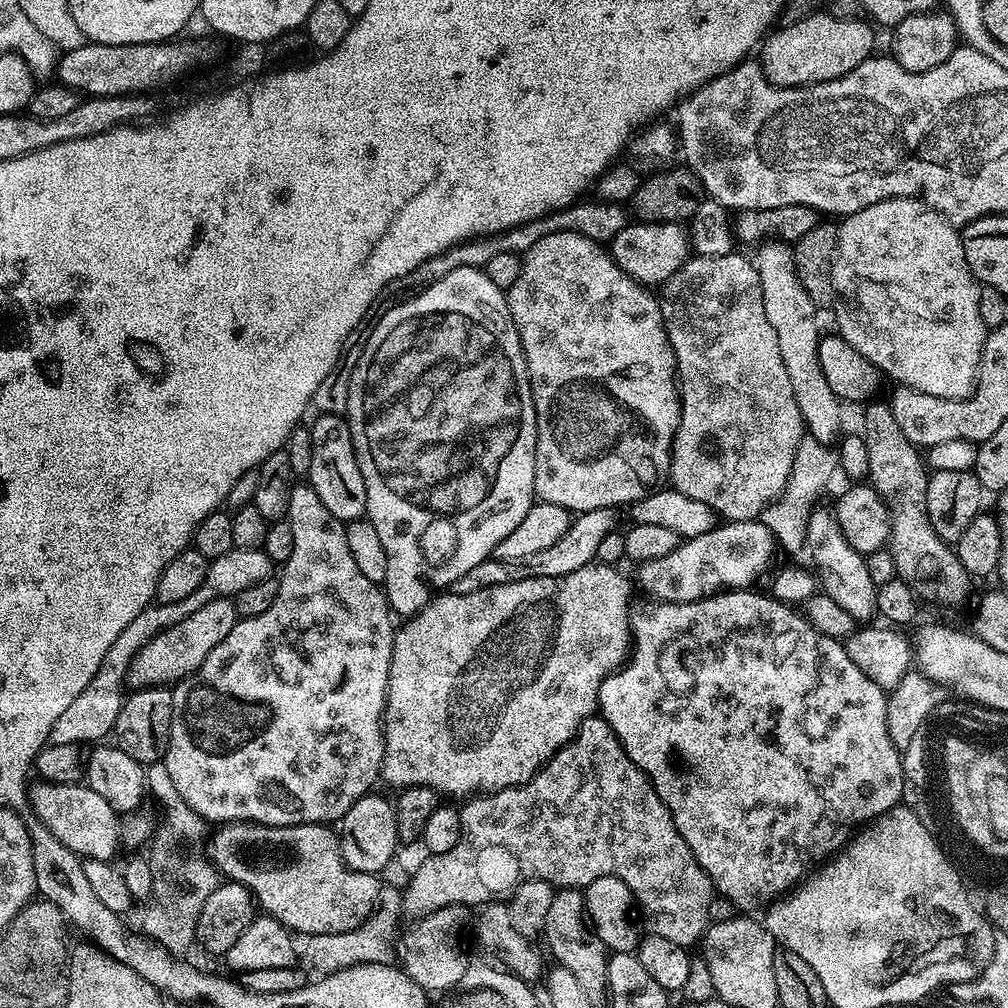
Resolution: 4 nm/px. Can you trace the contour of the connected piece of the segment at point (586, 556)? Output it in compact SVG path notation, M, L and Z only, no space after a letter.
M599 508L581 512L573 519L570 530L566 530L566 534L562 534L562 538L558 538L554 546L549 546L547 550L541 550L535 554L529 554L527 558L517 560L489 558L478 562L474 570L466 570L462 578L455 580L450 590L454 594L470 594L479 588L502 586L506 582L518 582L526 578L558 578L562 574L574 574L574 570L582 570L582 566L593 563L598 554L598 546L606 539L606 534L617 531L616 515L618 512L615 508Z

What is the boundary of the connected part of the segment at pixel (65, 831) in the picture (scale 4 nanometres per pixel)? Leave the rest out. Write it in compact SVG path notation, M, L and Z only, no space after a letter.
M40 782L37 785L37 788L35 785L34 795L30 800L31 811L33 813L36 811L35 819L44 824L46 830L50 830L50 834L54 834L54 838L58 838L58 842L62 842L62 846L66 846L84 860L111 861L113 859L112 855L118 852L118 841L116 839L117 817L112 811L110 802L106 802L106 798L101 798L98 794L94 794L92 788L80 782L75 784Z

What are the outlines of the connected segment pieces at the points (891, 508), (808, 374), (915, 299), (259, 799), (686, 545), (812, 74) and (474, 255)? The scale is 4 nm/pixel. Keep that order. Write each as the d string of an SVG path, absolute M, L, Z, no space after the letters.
M869 403L863 409L862 435L866 454L870 454L870 486L888 507L890 534L886 547L894 558L896 575L911 586L921 601L929 600L932 604L945 604L952 608L967 598L974 584L973 577L969 576L966 566L962 566L953 545L938 538L938 534L934 534L934 526L930 526L930 518L926 514L926 486L930 472L917 445L902 434L898 422L894 422L891 407L887 403L876 403Z
M769 239L761 243L755 252L754 263L762 282L762 306L766 306L766 319L778 338L782 363L786 365L786 375L790 377L790 387L794 389L794 398L798 401L807 435L823 444L835 445L841 435L842 401L836 397L834 390L830 390L826 374L822 374L822 362L818 362L818 346L822 335L822 329L816 325L818 306L810 294L806 294L802 282L798 282L792 248L785 241Z
M891 196L889 200L874 202L874 206L866 206L854 214L843 217L839 221L838 246L836 257L832 260L832 285L836 287L836 296L844 299L840 305L837 303L836 324L838 334L862 358L866 358L885 377L897 380L897 385L912 388L915 392L922 394L934 394L934 398L946 398L947 400L964 400L976 391L976 378L980 370L980 355L984 349L984 338L986 329L982 318L978 314L978 294L981 285L972 276L968 269L966 254L962 250L962 238L960 232L949 224L940 213L929 208L923 200L911 196Z
M311 486L293 487L290 494L290 502L288 503L287 522L290 530L294 530L294 550L290 554L290 558L282 565L282 574L279 573L278 579L278 598L274 598L274 602L270 605L270 610L266 610L266 614L258 614L254 618L237 619L234 630L230 630L230 634L226 634L226 638L222 638L222 642L218 642L218 646L214 646L214 650L210 650L210 654L206 658L206 662L202 662L202 666L196 671L191 678L185 678L179 684L172 688L172 725L168 731L168 748L164 751L162 763L166 766L166 771L170 774L178 794L182 794L182 802L186 802L186 806L190 806L190 810L194 810L205 822L211 822L216 826L225 824L265 824L271 828L281 828L282 826L290 826L291 824L323 824L327 825L328 820L339 821L342 816L363 796L369 795L373 791L372 783L378 780L381 775L384 764L384 735L382 729L382 719L384 712L384 702L386 700L386 690L388 689L388 675L390 674L390 658L392 657L392 637L394 635L394 613L388 606L388 597L384 595L384 589L377 581L366 578L366 574L362 574L362 570L358 570L358 566L354 563L354 558L350 555L350 546L346 543L346 530L344 529L345 521L334 518L334 514L330 514L330 510L326 510L326 506L322 506L322 498L318 498L318 494Z
M759 519L720 522L714 530L684 540L666 558L639 565L640 582L652 595L649 597L666 604L689 604L725 590L748 590L771 566L772 551L777 548L770 530Z
M817 10L811 16L777 27L759 45L758 63L768 83L777 88L807 88L809 84L837 80L873 55L873 25L868 24L863 24L860 18L842 21L827 11Z
M577 202L570 208L564 208L561 212L552 212L549 216L543 216L534 222L512 228L509 232L501 232L498 236L483 236L479 240L468 240L465 244L460 244L434 258L430 258L426 262L422 262L422 266L414 266L414 270L410 270L410 274L406 274L402 278L394 278L394 282L390 282L385 286L378 294L378 298L374 298L374 302L370 302L370 310L366 310L362 322L358 322L355 335L344 343L344 349L340 351L340 357L334 366L334 370L330 370L330 374L326 374L322 386L318 386L311 407L313 409L317 408L315 411L325 416L344 416L348 411L348 403L350 402L350 378L354 374L354 366L358 366L358 362L362 360L362 350L366 343L365 338L371 334L381 316L385 316L391 308L396 308L399 304L405 304L407 300L412 300L418 294L422 294L430 286L434 286L434 282L446 278L446 274L463 268L483 270L486 262L490 262L490 258L495 258L497 254L510 254L511 252L523 254L528 252L530 246L534 246L534 242L538 242L538 238L546 238L546 234L577 232L591 240L610 242L630 222L629 213L623 203L584 203Z

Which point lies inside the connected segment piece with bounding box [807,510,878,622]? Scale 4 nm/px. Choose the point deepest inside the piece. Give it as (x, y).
(841, 570)

